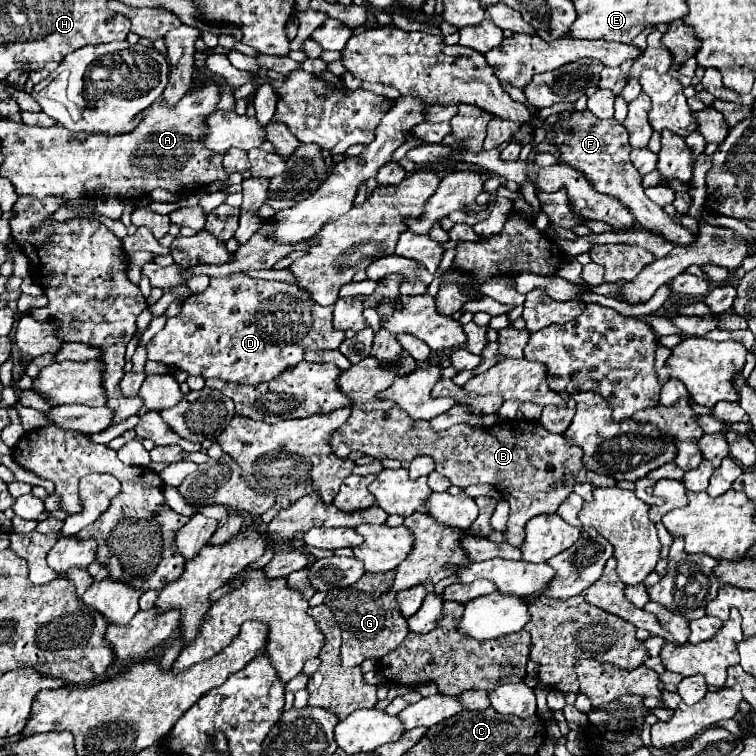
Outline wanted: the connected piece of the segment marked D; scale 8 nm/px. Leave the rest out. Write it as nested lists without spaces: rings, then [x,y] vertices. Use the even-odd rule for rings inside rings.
[[[244,273],[212,279],[206,291],[186,297],[182,313],[170,317],[164,329],[150,339],[146,345],[148,359],[162,361],[188,375],[258,385],[298,365],[308,349],[338,349],[346,335],[334,329],[332,307],[318,305],[312,301],[310,293],[304,293],[298,285],[292,295],[286,293],[292,287],[280,285],[290,283],[252,279]]]

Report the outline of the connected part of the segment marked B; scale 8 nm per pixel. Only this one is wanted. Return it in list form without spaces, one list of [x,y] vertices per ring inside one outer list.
[[[354,407],[348,421],[332,435],[332,451],[336,457],[348,457],[352,451],[362,451],[376,459],[398,459],[398,461],[412,461],[420,453],[426,453],[434,457],[436,471],[448,477],[452,485],[458,485],[462,489],[466,489],[472,483],[494,485],[500,491],[500,495],[504,495],[504,499],[510,503],[510,521],[504,531],[504,541],[510,543],[512,547],[520,547],[524,539],[526,521],[542,513],[556,513],[556,509],[566,501],[566,497],[572,493],[572,487],[576,483],[590,483],[594,487],[614,487],[618,483],[614,477],[584,469],[584,463],[582,463],[584,453],[580,453],[578,445],[568,443],[564,435],[552,435],[540,423],[524,421],[524,419],[498,421],[492,427],[454,425],[446,431],[434,431],[430,427],[430,421],[412,421],[412,417],[408,417],[402,409],[396,409],[396,407],[390,411],[362,411]]]

